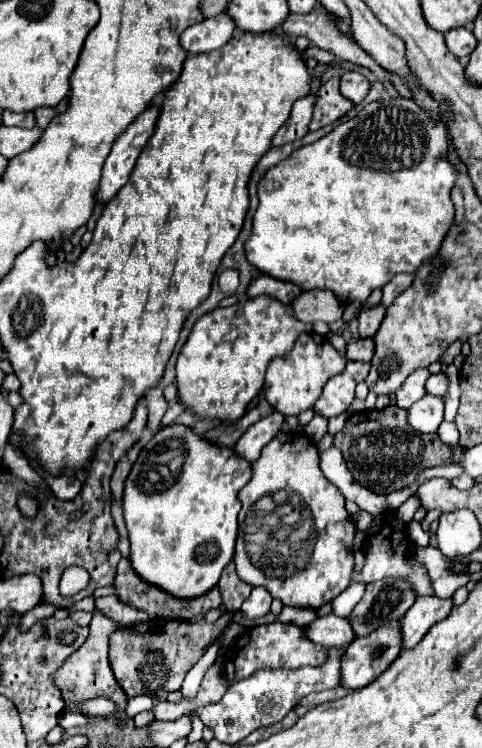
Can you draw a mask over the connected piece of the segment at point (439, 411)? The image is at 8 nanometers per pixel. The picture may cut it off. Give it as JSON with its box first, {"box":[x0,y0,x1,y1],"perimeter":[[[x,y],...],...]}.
{"box":[407,396,443,432],"perimeter":[[[423,396],[407,410],[407,420],[417,432],[437,432],[443,420],[443,398]]]}

